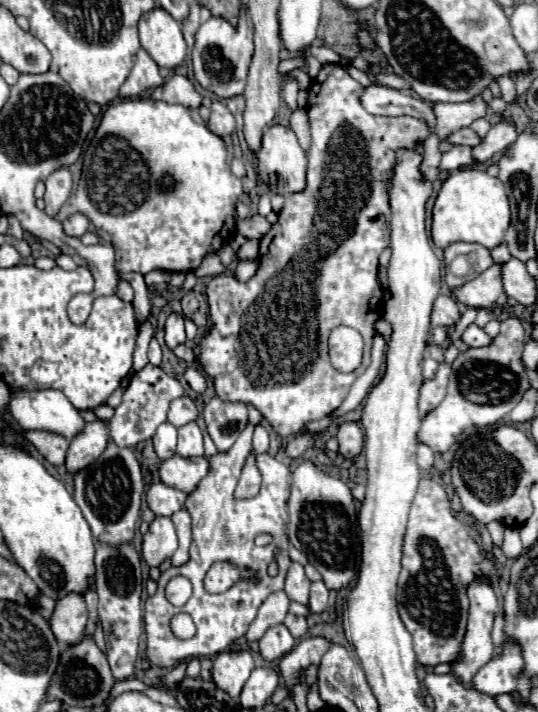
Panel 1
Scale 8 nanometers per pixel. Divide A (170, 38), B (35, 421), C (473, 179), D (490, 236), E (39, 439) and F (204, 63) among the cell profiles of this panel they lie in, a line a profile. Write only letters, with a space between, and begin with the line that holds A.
A
B
C D
E
F

